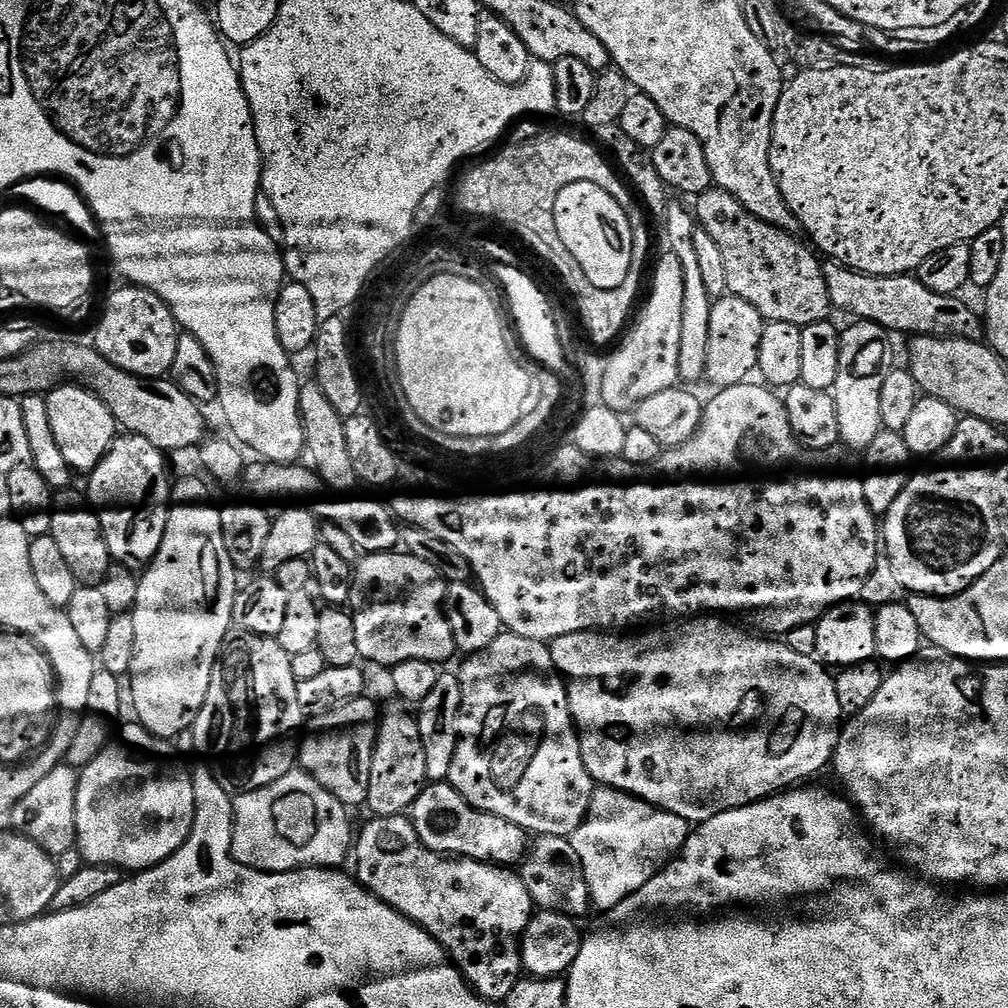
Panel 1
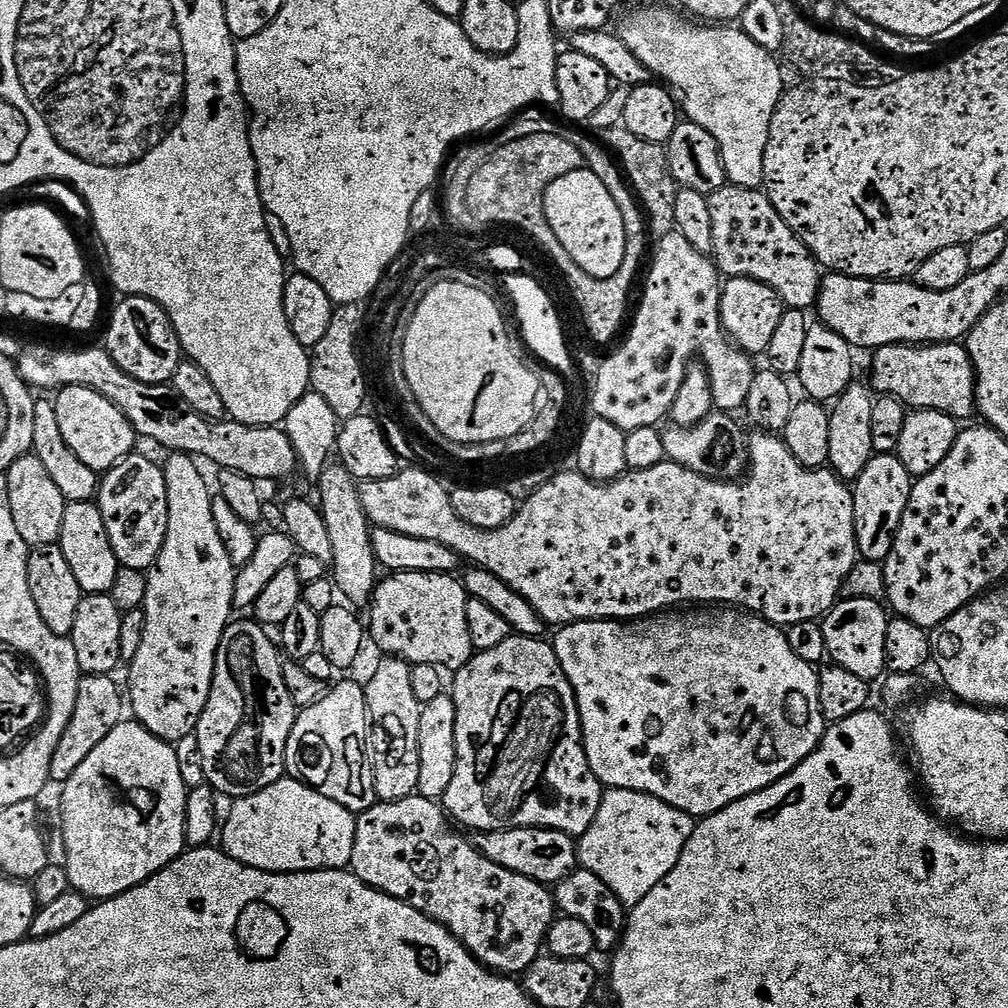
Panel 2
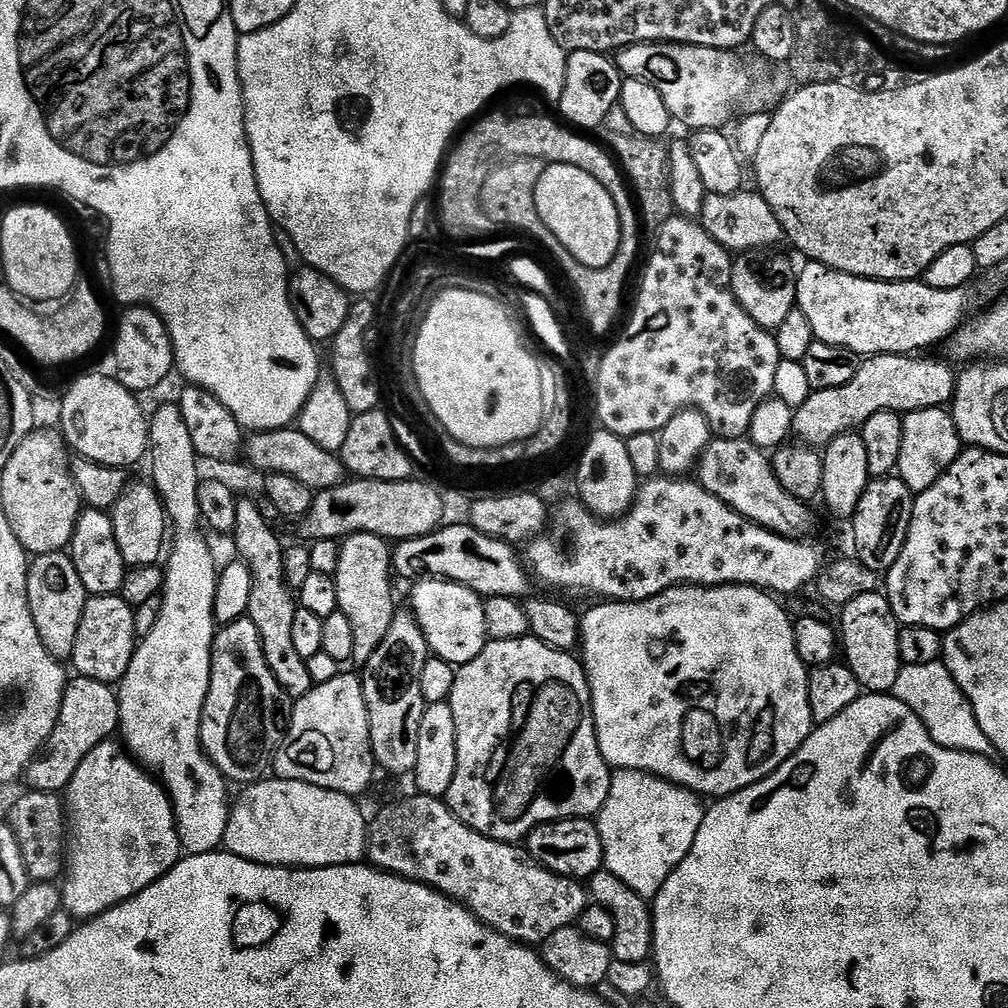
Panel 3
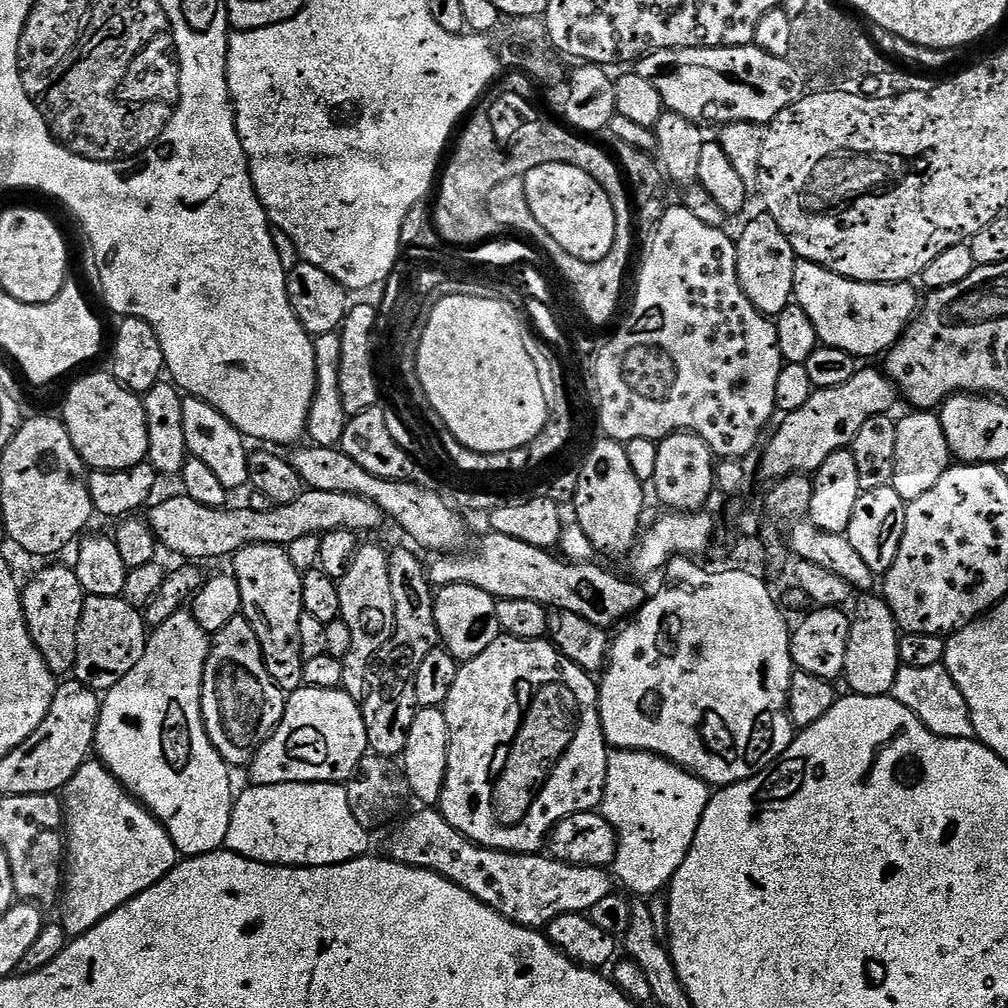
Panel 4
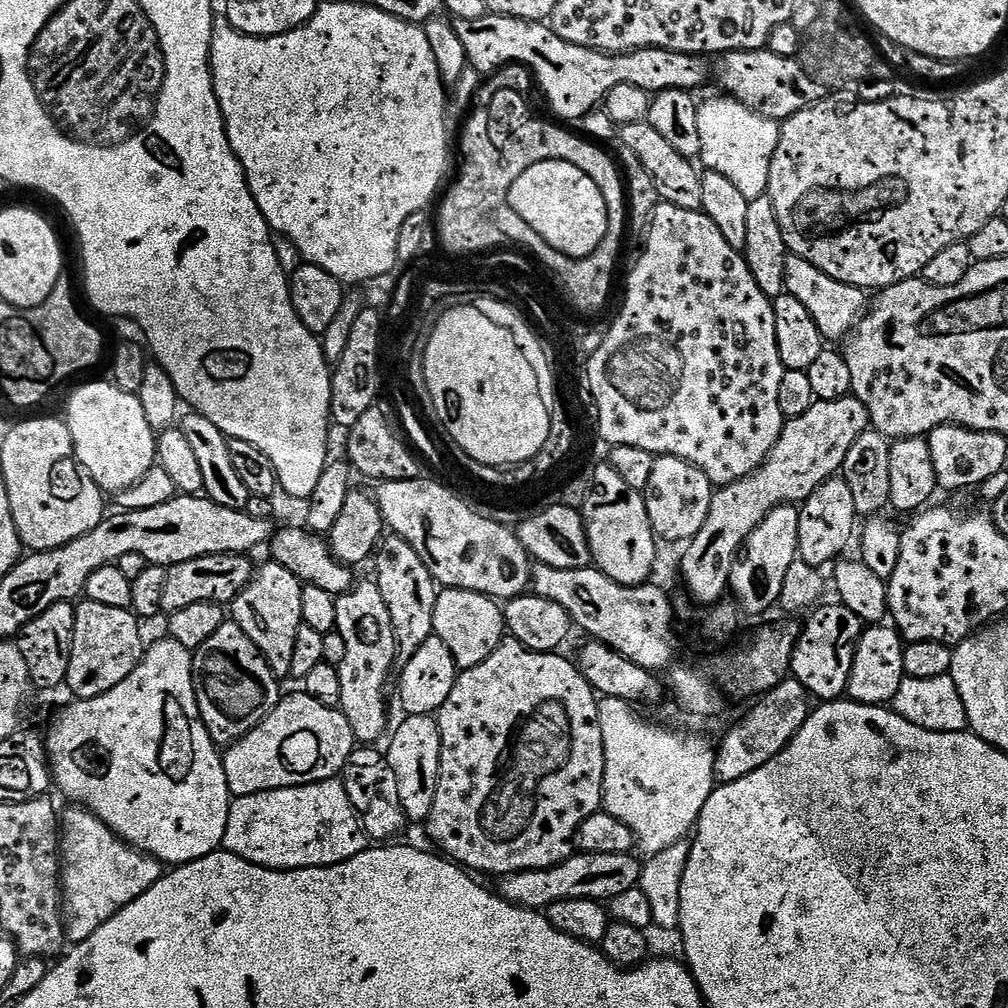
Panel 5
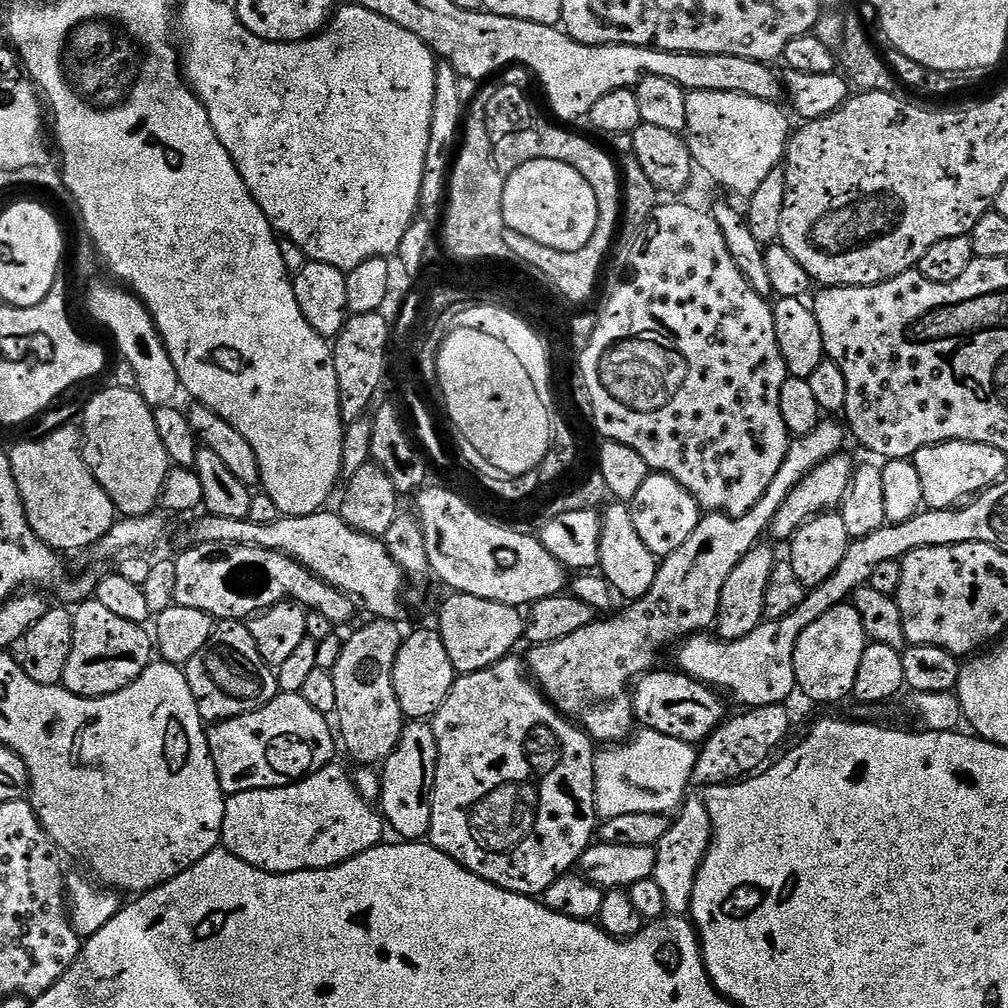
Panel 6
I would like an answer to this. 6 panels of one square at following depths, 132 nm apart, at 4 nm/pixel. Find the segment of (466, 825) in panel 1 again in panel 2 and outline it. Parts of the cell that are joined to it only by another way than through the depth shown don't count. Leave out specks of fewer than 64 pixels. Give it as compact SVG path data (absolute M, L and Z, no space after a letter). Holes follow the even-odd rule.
M503 828L500 832L482 832L475 837L474 843L484 856L508 870L514 870L528 878L534 878L539 884L555 886L566 879L578 868L578 844L567 832L558 828Z

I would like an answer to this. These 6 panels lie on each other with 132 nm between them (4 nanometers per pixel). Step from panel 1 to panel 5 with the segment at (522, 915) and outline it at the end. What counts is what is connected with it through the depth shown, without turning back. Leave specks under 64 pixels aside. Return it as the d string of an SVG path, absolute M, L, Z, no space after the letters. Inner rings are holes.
M632 852L626 854L573 854L561 864L542 870L511 872L509 876L499 877L498 894L520 908L547 910L551 904L563 900L598 900L607 902L618 898L625 890L637 887L642 869L641 861L635 860Z

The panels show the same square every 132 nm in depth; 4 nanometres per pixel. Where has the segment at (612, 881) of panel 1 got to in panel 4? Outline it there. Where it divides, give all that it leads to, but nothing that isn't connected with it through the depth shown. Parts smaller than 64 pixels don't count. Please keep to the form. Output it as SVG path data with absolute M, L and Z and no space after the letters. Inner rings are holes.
M629 748L609 751L606 786L599 811L616 831L615 879L619 883L621 880L629 888L629 893L637 892L636 896L640 898L652 898L663 893L671 885L678 866L682 866L694 842L694 834L698 834L698 822L708 815L709 799L710 786L706 781L691 776L685 768L655 756L653 752L635 752Z

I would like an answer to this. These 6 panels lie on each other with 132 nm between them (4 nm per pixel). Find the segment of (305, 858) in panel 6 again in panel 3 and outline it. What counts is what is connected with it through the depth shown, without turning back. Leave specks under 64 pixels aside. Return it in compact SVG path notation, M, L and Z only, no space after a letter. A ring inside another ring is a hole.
M265 778L259 780L256 784L249 784L243 789L244 792L240 797L235 797L228 814L228 825L224 835L223 847L227 851L233 852L238 858L246 858L255 864L274 864L281 868L329 868L339 864L358 864L365 859L366 849L368 846L368 825L369 821L364 820L364 812L359 808L357 801L351 796L335 792L322 786L314 786L310 782L301 780L282 780L279 778Z

